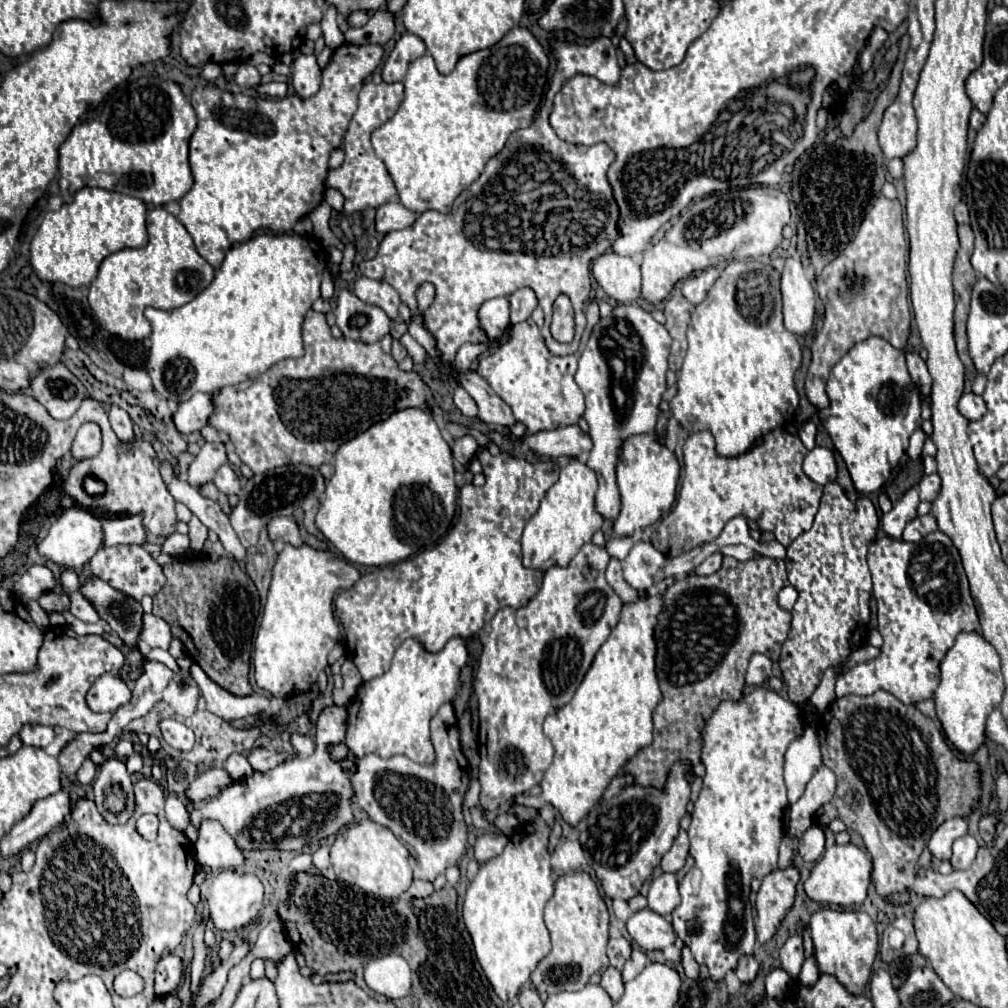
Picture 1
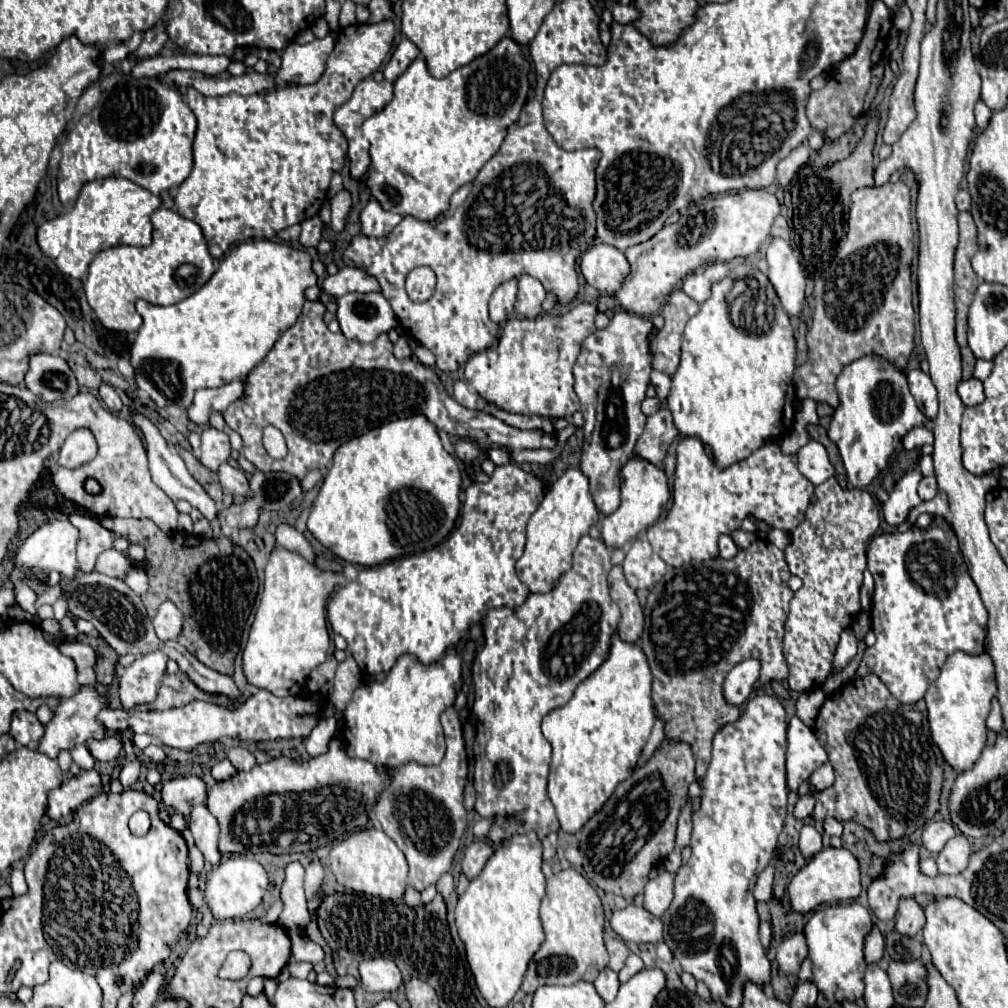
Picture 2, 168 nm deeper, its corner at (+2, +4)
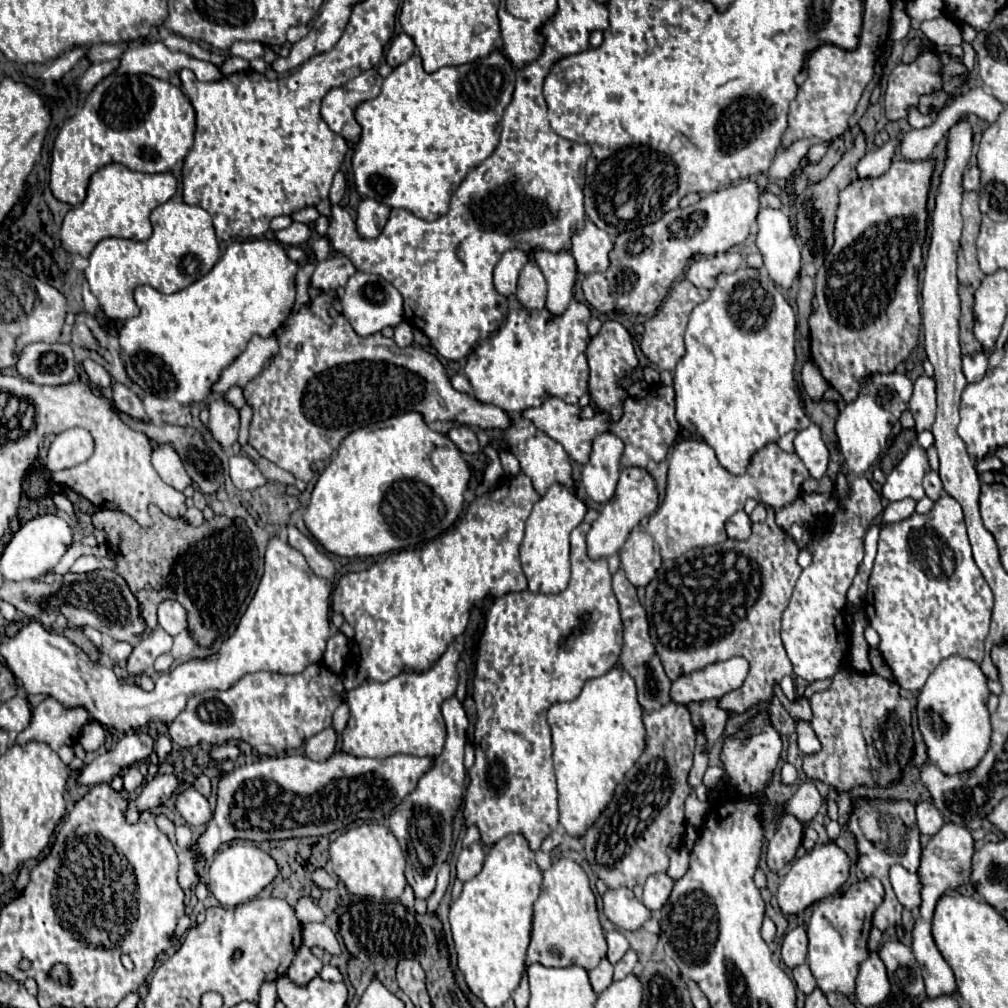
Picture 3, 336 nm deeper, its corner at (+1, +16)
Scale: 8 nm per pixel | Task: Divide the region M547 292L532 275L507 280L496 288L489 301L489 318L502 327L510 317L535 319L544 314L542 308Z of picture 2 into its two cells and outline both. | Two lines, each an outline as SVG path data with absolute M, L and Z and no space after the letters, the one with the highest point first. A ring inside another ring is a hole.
M522 275L517 279L517 294L514 303L516 316L535 319L544 314L542 308L547 292L540 280L532 275Z
M517 279L507 280L496 288L489 301L489 318L502 327L510 317L515 316L514 303L517 294Z

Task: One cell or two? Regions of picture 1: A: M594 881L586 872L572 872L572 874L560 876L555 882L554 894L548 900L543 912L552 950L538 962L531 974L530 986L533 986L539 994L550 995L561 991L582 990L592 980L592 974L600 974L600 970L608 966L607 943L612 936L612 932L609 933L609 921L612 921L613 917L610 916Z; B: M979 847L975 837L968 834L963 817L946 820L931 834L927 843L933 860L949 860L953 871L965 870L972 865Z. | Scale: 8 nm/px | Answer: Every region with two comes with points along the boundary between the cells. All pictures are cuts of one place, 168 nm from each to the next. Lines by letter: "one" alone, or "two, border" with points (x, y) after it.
A: one
B: two, border (967, 833), (958, 837), (952, 843), (949, 859)

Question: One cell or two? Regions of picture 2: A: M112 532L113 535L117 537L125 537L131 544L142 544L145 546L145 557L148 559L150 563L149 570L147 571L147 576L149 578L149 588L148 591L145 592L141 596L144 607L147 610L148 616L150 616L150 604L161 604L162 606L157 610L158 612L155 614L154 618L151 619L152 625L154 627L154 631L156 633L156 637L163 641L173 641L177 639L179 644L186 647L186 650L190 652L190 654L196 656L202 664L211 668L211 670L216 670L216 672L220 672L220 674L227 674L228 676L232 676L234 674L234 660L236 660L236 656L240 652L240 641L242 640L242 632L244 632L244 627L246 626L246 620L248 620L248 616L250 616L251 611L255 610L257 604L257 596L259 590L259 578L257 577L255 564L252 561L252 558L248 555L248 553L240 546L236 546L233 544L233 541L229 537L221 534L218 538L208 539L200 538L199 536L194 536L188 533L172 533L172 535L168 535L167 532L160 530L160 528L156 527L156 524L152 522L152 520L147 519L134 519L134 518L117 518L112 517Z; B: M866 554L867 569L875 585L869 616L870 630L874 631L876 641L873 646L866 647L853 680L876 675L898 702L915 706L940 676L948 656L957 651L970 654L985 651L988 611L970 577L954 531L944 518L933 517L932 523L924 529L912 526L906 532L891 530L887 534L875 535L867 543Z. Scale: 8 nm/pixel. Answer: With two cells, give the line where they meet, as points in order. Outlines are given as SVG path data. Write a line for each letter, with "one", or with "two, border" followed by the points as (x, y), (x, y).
A: two, border (162, 605), (165, 600), (169, 600), (182, 615), (182, 628), (177, 638)
B: one

